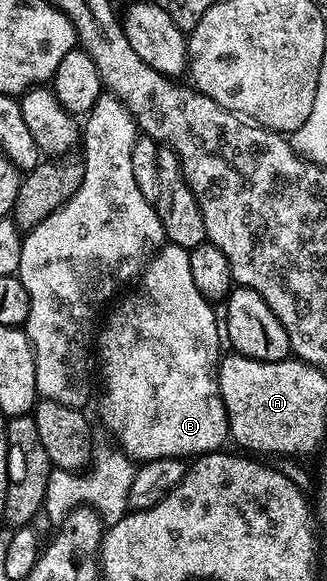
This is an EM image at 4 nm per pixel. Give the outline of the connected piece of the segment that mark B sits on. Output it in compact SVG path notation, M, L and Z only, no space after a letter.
M170 242L148 260L148 266L142 272L144 288L137 295L128 295L112 311L112 316L104 323L104 332L98 335L98 359L104 362L104 423L116 434L115 442L119 444L125 455L133 461L147 461L174 457L175 459L191 460L193 457L207 455L209 451L219 451L229 438L228 418L222 405L222 397L216 380L216 369L222 358L222 341L218 337L216 324L216 307L202 293L198 293L198 285L194 285L194 276L190 274L189 248L179 247Z

